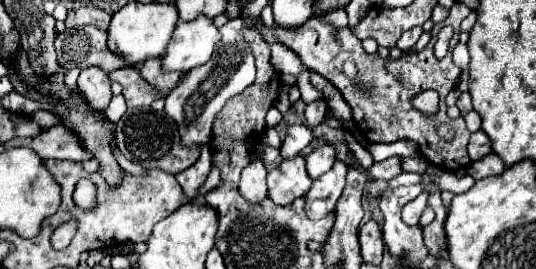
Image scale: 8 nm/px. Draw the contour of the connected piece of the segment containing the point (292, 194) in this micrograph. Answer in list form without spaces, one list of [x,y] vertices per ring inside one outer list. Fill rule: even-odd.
[[[299,154],[291,160],[283,160],[281,164],[273,166],[267,174],[267,188],[269,200],[279,206],[291,204],[295,198],[301,198],[311,188],[313,180],[305,168],[305,156]]]

